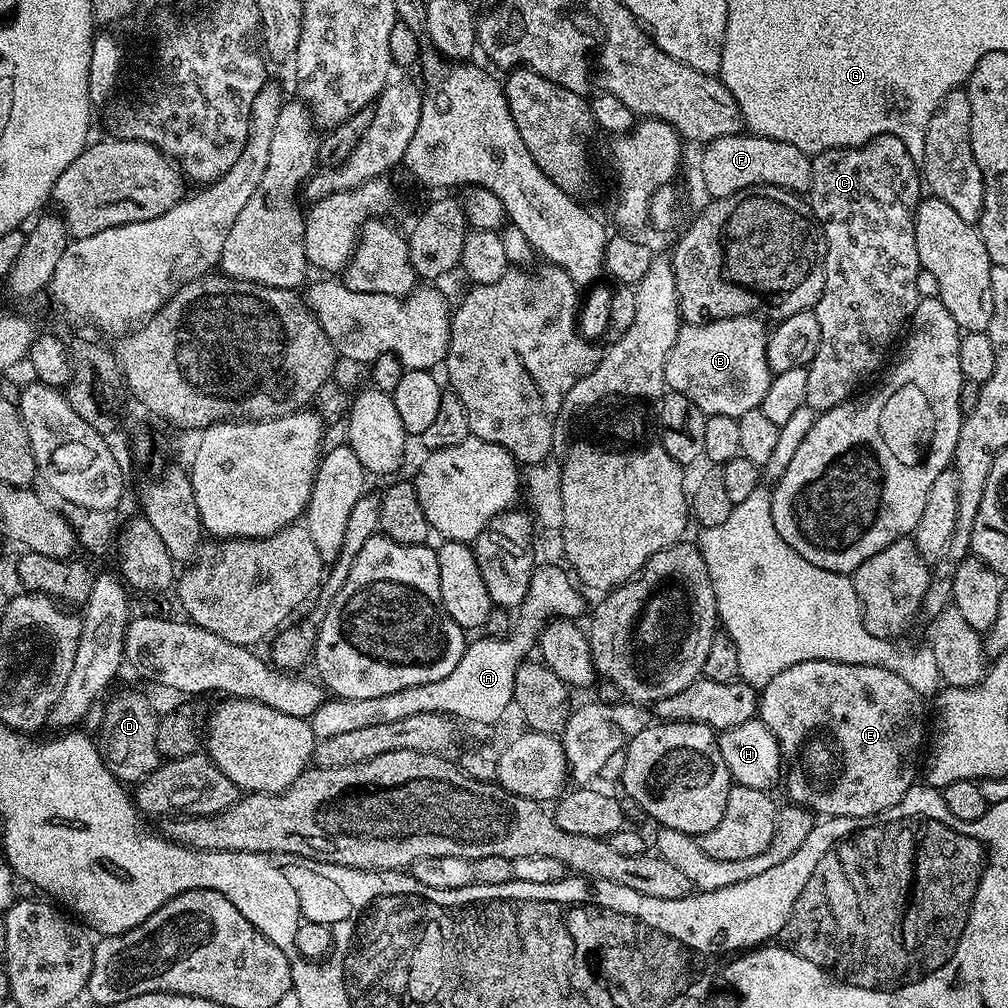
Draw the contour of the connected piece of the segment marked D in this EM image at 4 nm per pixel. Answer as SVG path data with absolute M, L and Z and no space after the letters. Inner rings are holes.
M120 692L104 708L98 747L108 769L125 785L135 786L162 763L158 750L158 726L161 717L140 692Z

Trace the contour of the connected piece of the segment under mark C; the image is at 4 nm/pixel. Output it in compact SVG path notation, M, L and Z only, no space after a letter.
M894 134L870 138L870 142L857 148L835 148L812 156L806 199L824 231L824 289L814 309L822 338L808 368L804 403L817 414L849 399L855 393L852 391L883 362L896 335L903 333L911 321L912 311L921 299L918 274L922 269L914 238L916 207L922 199L920 188L922 192L921 169L910 158L910 150L902 146L902 138L894 138Z

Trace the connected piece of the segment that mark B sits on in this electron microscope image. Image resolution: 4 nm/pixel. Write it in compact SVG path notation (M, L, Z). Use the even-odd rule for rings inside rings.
M755 314L723 316L721 320L705 320L702 324L681 323L678 338L674 338L670 354L666 354L665 385L671 391L690 398L690 402L694 402L694 406L698 406L707 417L726 414L738 418L746 414L746 410L760 407L774 375L766 362L769 331L769 325Z

